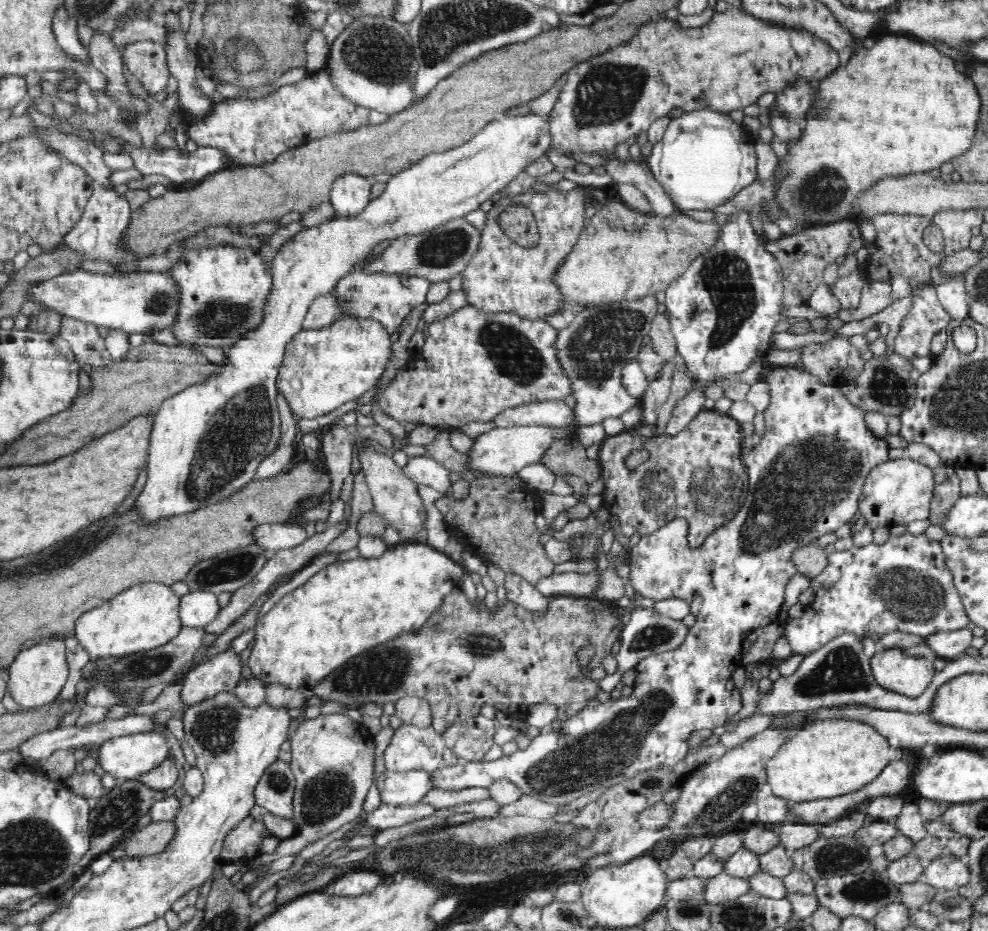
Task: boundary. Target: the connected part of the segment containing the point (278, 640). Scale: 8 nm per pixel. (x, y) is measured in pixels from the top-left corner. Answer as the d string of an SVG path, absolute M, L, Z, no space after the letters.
M398 542L379 558L356 558L333 563L316 572L305 584L286 593L255 628L250 650L249 668L264 684L282 682L288 688L308 693L313 686L337 666L354 655L386 644L408 632L420 632L426 620L442 608L442 602L452 590L461 589L468 571L448 554L429 546L427 542Z

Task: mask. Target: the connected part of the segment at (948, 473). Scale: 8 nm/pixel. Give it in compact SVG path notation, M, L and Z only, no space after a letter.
M942 463L931 468L933 472L933 500L929 512L931 524L939 526L948 507L960 496L960 480L953 465Z

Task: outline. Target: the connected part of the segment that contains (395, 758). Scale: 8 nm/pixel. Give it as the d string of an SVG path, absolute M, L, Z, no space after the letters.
M402 723L384 752L386 769L394 772L412 770L432 772L443 766L446 746L441 733L430 724L420 727Z

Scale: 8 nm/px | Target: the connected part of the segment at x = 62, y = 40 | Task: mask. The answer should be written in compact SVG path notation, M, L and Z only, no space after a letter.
M60 6L52 20L52 30L55 34L57 44L64 51L67 58L71 58L75 64L82 67L93 67L90 59L89 45L84 46L76 28L77 22L70 16L63 6Z

